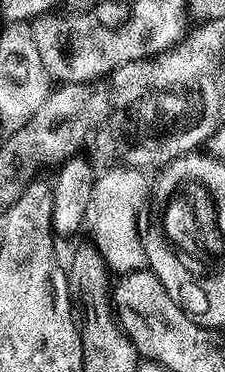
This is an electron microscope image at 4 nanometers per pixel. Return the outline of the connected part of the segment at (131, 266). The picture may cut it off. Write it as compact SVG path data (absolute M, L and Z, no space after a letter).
M121 165L107 168L105 171L107 172L104 174L101 172L95 178L93 193L89 197L85 211L85 228L91 233L99 249L97 249L99 256L113 272L118 271L117 273L123 275L143 270L146 254L138 224L150 195L150 184L148 185L145 177L147 174L141 168Z

